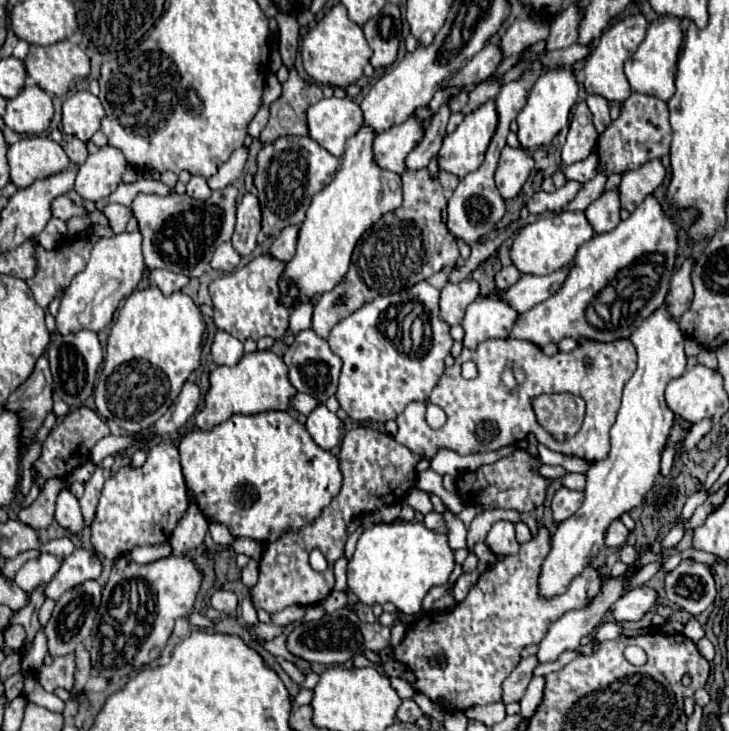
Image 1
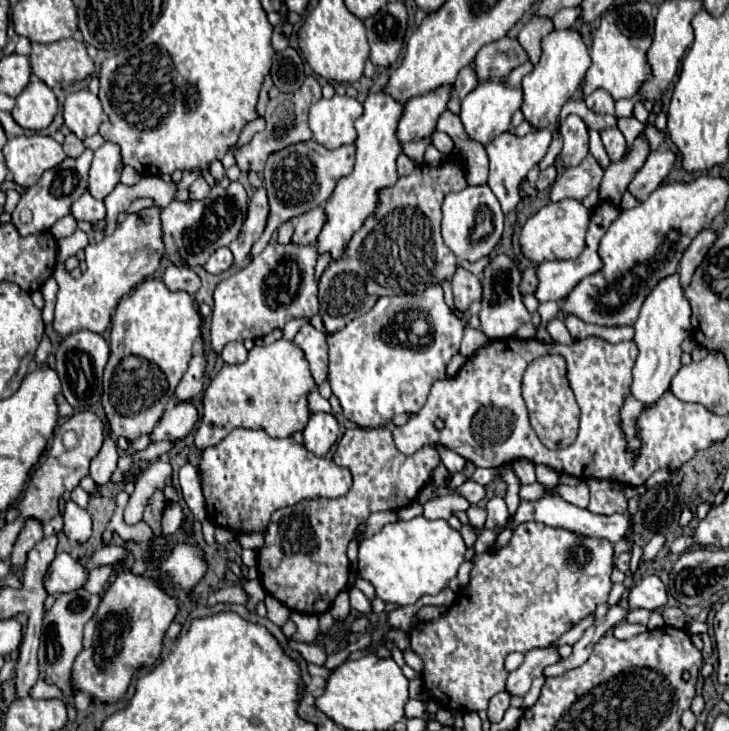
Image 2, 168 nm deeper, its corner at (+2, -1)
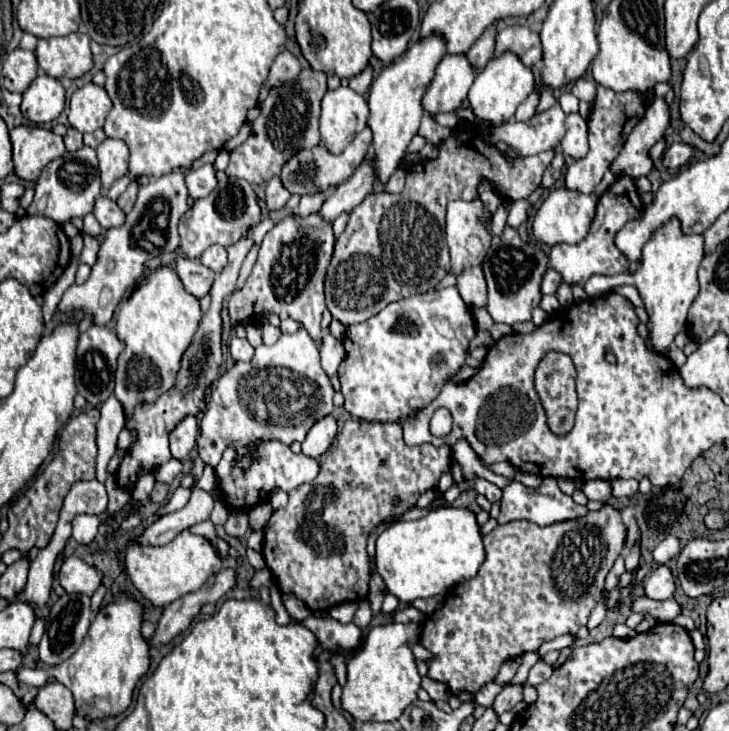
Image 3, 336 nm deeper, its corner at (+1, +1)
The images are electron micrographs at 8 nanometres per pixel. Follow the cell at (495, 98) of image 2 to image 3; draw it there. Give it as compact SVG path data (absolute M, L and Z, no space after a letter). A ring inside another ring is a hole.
M503 52L501 56L491 58L487 66L477 74L469 90L471 110L475 112L475 116L479 116L481 120L489 120L493 126L505 124L515 114L517 106L527 100L533 88L535 88L535 78L531 68L527 68L515 52Z

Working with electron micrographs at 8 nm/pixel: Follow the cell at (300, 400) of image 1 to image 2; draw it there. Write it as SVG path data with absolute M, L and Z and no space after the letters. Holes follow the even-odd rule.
M312 390L312 394L308 394L308 408L312 412L330 412L330 402L324 400L318 390Z

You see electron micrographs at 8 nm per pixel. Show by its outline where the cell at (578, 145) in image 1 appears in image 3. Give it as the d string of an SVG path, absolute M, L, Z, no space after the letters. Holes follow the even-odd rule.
M569 114L565 120L567 134L561 140L563 154L579 160L587 154L589 144L587 144L587 122L579 114Z

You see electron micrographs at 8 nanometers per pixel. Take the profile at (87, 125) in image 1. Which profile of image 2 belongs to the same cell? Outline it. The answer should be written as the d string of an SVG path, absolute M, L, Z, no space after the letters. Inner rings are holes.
M78 90L66 96L64 100L64 124L80 138L94 136L104 122L104 110L98 100L88 90Z

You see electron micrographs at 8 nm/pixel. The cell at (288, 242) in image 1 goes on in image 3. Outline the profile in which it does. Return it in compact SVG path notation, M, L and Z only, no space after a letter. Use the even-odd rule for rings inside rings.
M363 164L353 172L353 176L339 184L325 200L323 208L319 210L319 214L325 220L335 220L341 212L351 212L357 204L361 204L361 200L365 200L367 194L371 194L375 190L377 180L373 180L373 168L369 168L369 164Z

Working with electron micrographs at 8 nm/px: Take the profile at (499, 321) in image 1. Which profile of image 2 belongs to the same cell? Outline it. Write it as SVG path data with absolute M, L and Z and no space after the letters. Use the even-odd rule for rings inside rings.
M504 254L490 260L490 264L484 268L484 294L482 294L482 310L480 310L480 332L488 340L500 340L510 338L520 324L530 320L530 312L522 304L522 296L518 290L520 282L520 270L516 268L516 262Z

